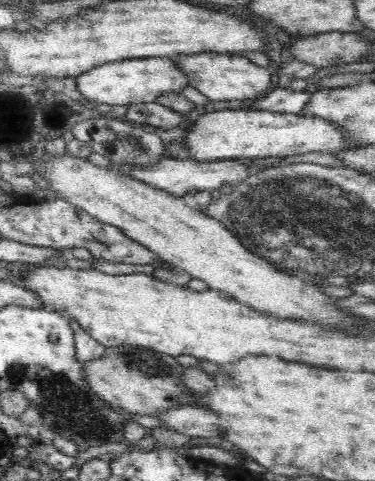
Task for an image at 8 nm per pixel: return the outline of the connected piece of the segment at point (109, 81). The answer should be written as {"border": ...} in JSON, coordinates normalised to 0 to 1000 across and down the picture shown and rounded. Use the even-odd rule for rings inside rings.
{"border":[[[381,119],[288,129],[208,156],[200,170],[203,189],[224,210],[299,220],[411,212],[427,195],[477,191],[499,177],[491,158],[459,139],[459,125],[448,125],[448,119]]]}

